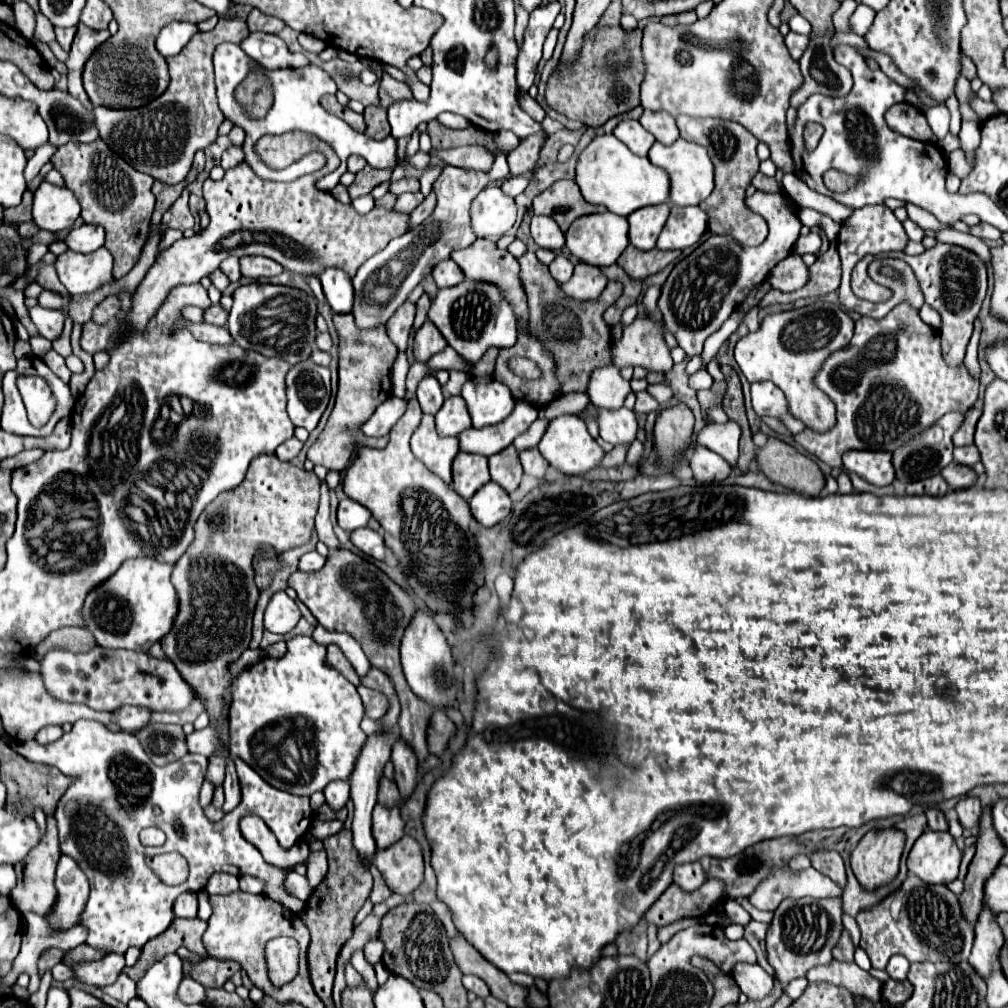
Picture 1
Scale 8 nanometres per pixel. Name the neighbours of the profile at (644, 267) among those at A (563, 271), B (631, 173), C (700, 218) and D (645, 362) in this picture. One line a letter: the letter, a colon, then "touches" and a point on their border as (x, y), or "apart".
A: apart
B: apart
C: touches (667, 250)
D: apart

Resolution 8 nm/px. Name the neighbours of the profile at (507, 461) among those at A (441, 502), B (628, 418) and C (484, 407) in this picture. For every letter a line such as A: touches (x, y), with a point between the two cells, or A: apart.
A: apart
B: apart
C: apart

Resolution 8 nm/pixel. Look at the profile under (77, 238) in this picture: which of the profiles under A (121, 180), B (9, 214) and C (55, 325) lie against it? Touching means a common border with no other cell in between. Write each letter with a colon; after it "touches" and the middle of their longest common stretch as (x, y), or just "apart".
A: touches (102, 227)
B: apart
C: apart

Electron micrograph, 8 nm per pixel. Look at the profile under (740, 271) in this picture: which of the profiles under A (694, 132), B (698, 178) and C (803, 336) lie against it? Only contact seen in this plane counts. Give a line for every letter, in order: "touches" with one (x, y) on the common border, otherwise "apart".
A: touches (738, 240)
B: apart
C: apart

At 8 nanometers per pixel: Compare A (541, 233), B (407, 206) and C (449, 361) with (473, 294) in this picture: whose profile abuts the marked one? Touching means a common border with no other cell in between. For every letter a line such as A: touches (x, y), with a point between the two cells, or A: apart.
A: apart
B: apart
C: touches (459, 355)

